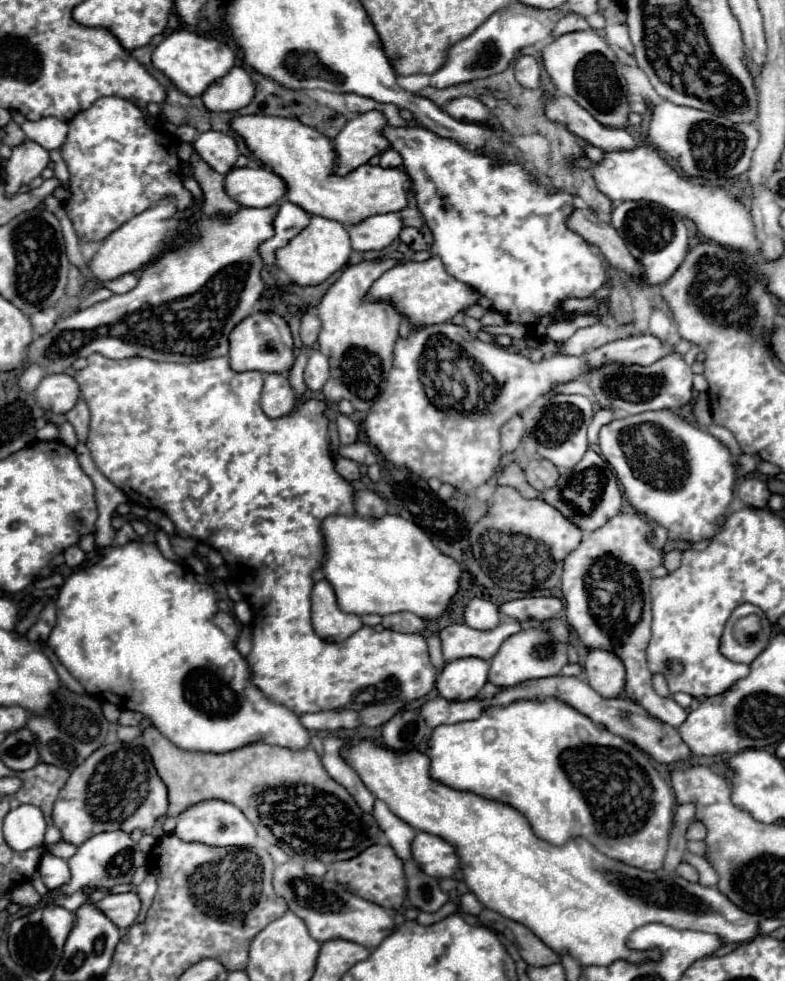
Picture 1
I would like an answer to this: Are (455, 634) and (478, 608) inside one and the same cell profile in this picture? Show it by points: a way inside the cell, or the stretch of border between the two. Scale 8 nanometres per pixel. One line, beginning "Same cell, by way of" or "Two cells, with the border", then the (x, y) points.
Two cells, with the border (464, 623), (467, 626), (470, 626), (474, 629), (488, 630), (494, 629), (494, 627), (498, 626), (504, 619)

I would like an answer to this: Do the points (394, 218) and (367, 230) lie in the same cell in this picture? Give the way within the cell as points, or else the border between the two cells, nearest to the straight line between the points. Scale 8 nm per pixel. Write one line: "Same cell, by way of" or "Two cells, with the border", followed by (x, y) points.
Same cell, by way of (380, 225)

